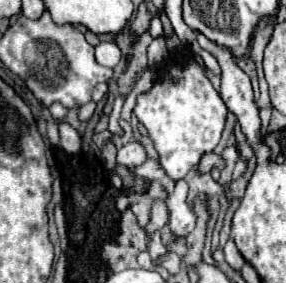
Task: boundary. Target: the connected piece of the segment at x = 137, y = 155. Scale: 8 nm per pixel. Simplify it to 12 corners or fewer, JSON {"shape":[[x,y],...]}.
{"shape":[[127,143],[119,149],[117,163],[129,171],[147,161],[141,143]]}

